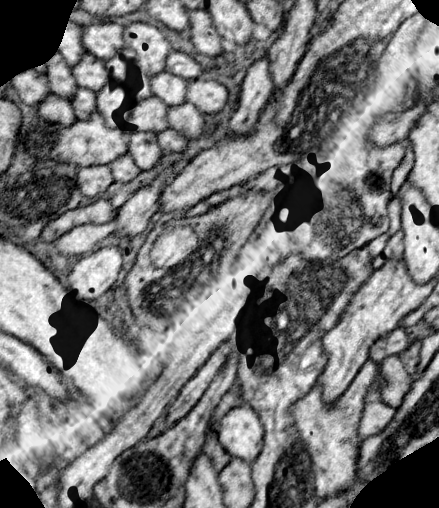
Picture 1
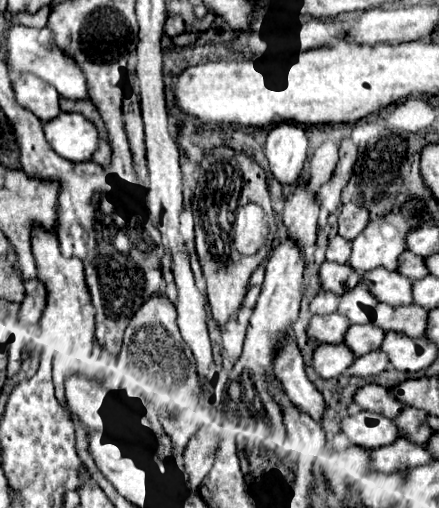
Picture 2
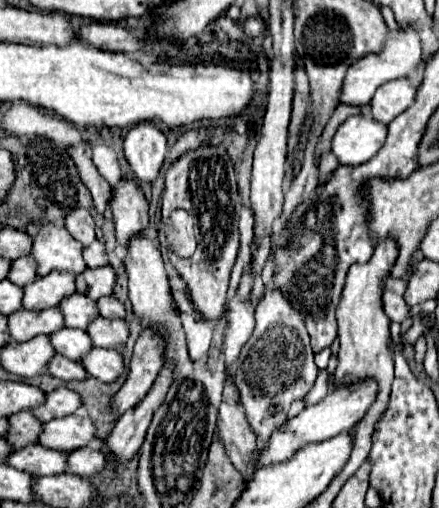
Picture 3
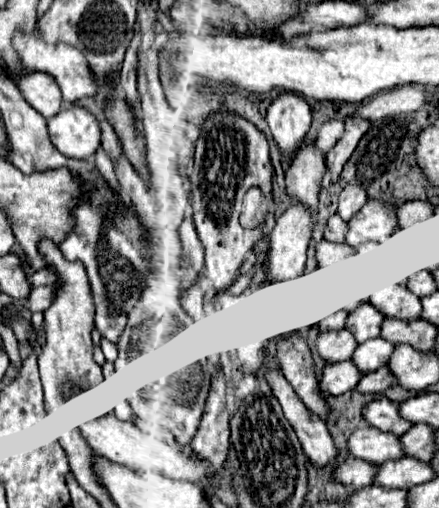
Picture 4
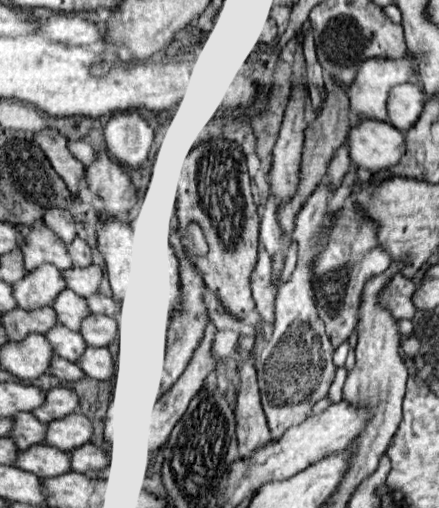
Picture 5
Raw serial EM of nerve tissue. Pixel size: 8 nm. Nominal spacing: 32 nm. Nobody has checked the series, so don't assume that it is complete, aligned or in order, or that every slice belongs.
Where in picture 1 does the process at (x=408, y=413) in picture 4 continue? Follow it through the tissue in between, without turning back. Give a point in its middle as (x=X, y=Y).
(x=165, y=5)

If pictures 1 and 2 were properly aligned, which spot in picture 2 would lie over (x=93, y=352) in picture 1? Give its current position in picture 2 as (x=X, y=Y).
(x=230, y=98)

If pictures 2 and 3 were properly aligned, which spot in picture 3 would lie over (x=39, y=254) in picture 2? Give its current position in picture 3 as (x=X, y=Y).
(x=392, y=257)

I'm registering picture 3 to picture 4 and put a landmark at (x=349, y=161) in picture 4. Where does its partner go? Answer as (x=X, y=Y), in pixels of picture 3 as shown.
(x=84, y=187)

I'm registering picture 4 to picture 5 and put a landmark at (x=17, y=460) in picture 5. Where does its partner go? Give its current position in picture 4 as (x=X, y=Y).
(x=426, y=473)

